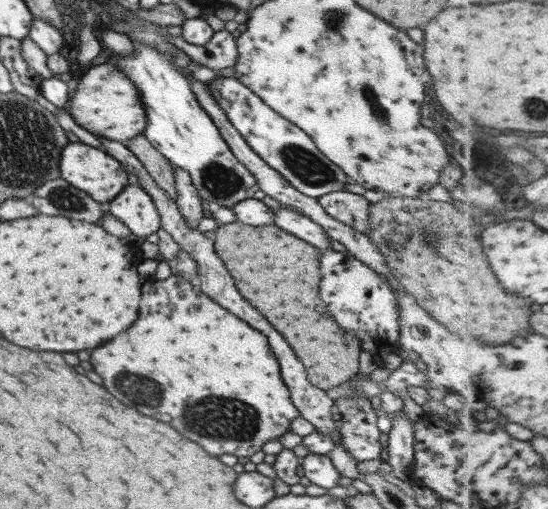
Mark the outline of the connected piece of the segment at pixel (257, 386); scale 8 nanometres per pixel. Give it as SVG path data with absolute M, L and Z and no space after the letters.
M171 275L164 280L148 281L142 285L142 299L140 299L140 315L136 319L136 323L130 325L130 329L126 329L124 333L120 333L118 337L114 337L112 341L108 341L106 345L98 347L92 351L92 365L94 371L104 379L102 385L108 389L108 393L112 393L118 401L122 401L128 407L138 409L144 415L150 415L158 421L170 423L176 431L180 431L182 437L196 441L198 445L202 445L210 455L236 455L236 457L250 457L263 446L272 440L278 440L280 436L291 430L291 422L300 416L300 413L292 403L290 391L284 385L282 377L280 377L280 369L276 363L274 353L268 347L268 341L262 333L254 331L248 323L244 323L242 319L238 319L236 315L228 313L226 309L222 309L218 303L210 299L199 287L193 286L190 282L180 276Z

